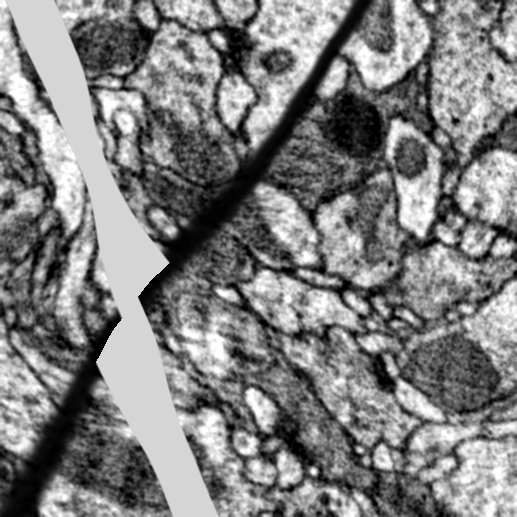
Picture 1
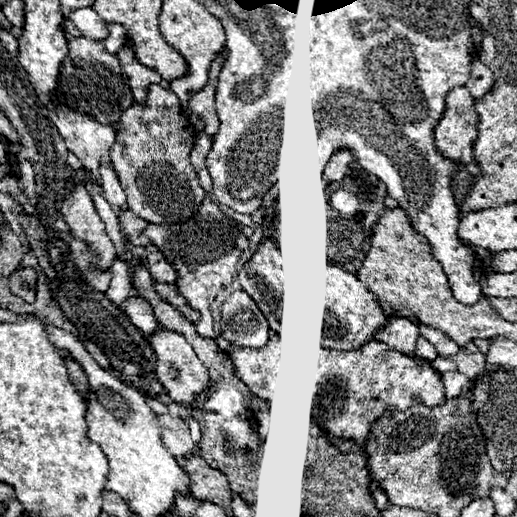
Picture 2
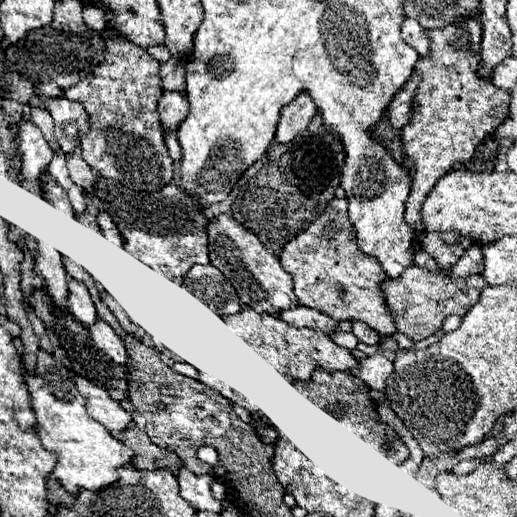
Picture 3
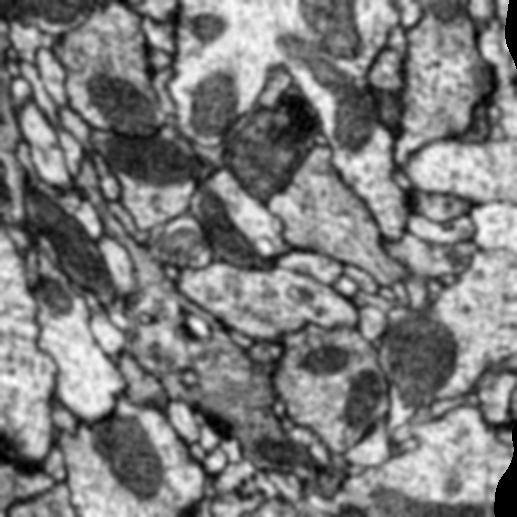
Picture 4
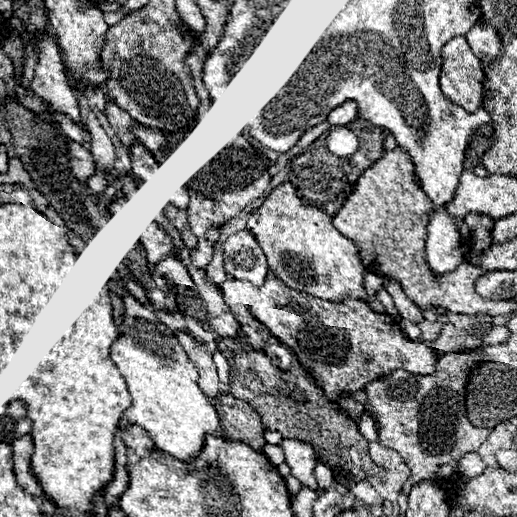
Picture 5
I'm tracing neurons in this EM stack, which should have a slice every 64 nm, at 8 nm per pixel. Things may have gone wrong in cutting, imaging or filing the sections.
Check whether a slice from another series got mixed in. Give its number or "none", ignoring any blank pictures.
none

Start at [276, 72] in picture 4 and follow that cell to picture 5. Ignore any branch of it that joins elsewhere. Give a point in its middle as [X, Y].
[342, 114]

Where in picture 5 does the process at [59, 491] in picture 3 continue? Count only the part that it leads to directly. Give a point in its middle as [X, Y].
[135, 437]

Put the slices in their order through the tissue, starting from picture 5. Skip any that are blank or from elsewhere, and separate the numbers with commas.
5, 2, 4, 3, 1

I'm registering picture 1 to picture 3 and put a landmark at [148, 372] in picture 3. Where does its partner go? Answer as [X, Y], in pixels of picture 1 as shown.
[178, 288]

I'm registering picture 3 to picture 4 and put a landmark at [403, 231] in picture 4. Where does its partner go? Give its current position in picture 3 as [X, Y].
[413, 276]

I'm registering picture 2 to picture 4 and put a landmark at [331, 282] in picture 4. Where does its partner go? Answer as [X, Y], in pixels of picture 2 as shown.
[408, 349]

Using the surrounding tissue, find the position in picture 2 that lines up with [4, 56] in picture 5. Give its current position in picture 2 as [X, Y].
[22, 183]

